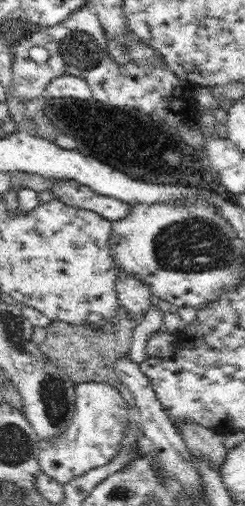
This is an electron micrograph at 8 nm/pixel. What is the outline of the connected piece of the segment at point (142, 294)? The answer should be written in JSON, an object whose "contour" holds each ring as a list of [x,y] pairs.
{"contour":[[[118,272],[115,292],[120,305],[129,312],[131,318],[137,318],[138,321],[144,318],[152,306],[149,286],[127,272]]]}

